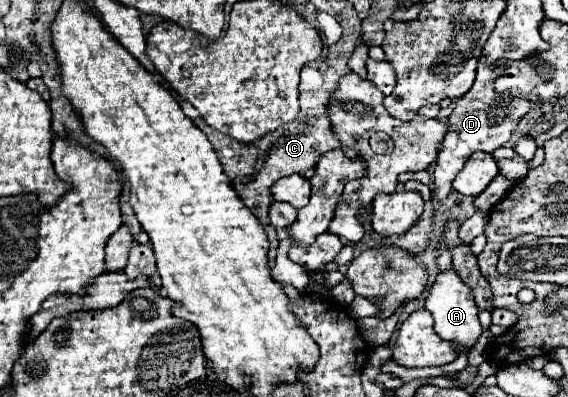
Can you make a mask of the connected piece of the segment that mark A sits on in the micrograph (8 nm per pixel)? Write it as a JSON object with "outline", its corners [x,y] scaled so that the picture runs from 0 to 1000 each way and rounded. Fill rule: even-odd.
{"outline":[[[798,673],[787,683],[776,683],[769,693],[766,713],[759,718],[755,753],[748,758],[748,778],[766,804],[769,844],[776,854],[798,859],[808,884],[819,884],[843,854],[847,824],[843,824],[843,804],[840,804],[840,768],[833,758],[833,738],[826,733],[826,723],[819,723],[819,713],[812,713],[812,698],[805,693],[805,683],[798,683]]]}

